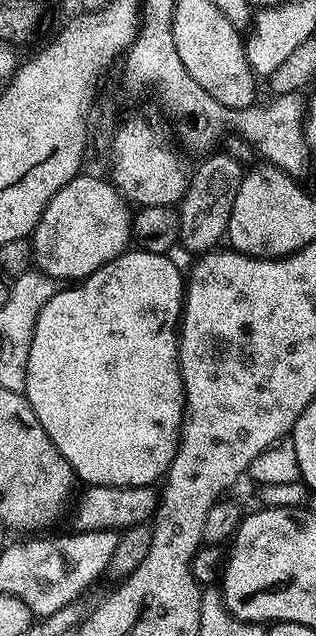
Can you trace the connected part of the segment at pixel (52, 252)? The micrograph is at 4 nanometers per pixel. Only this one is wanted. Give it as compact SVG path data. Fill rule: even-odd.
M87 171L81 172L74 179L70 179L70 183L62 186L42 211L42 219L38 219L38 227L30 238L35 264L57 279L88 277L129 248L132 241L133 216L129 202L111 180L104 178L103 181L100 177L91 177Z

